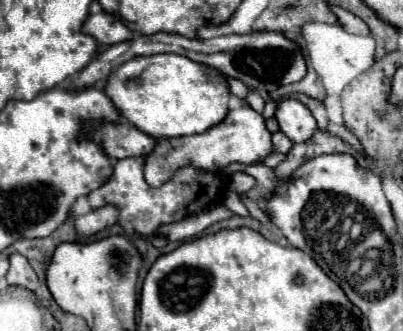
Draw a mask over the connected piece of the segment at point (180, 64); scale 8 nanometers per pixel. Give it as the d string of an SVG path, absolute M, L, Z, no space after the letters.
M164 52L130 58L106 78L104 92L114 102L120 116L140 132L154 138L174 138L200 134L224 120L230 92L228 86L218 80L220 74L214 68Z

